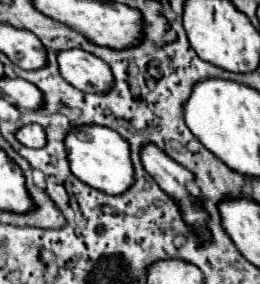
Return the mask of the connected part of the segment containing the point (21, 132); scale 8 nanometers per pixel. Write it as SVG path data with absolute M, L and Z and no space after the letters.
M22 125L18 131L16 131L16 139L26 145L26 147L44 147L46 143L46 135L44 135L44 129L40 125Z

